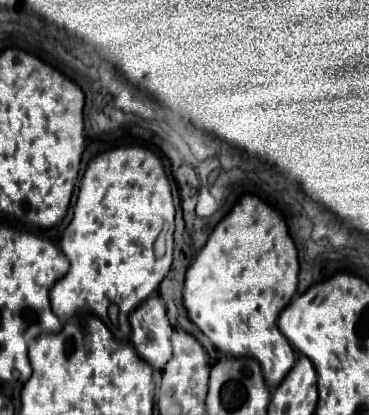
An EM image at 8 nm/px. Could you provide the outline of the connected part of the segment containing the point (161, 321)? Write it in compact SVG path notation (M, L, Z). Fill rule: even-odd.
M158 295L148 297L132 315L132 345L140 359L154 369L162 369L172 355L170 335L172 327L166 315L166 307Z

